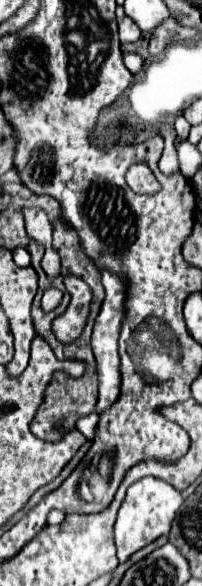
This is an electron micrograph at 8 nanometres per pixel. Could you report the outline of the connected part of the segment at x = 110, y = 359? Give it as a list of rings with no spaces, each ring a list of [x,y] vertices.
[[[102,272],[102,284],[106,290],[104,302],[100,306],[100,314],[94,322],[94,332],[92,332],[92,352],[96,358],[96,368],[98,368],[98,380],[100,380],[100,392],[98,392],[98,406],[96,412],[102,412],[114,396],[118,396],[118,354],[116,354],[116,338],[118,338],[118,324],[122,322],[122,288],[118,288],[118,280],[114,276],[106,276]]]

